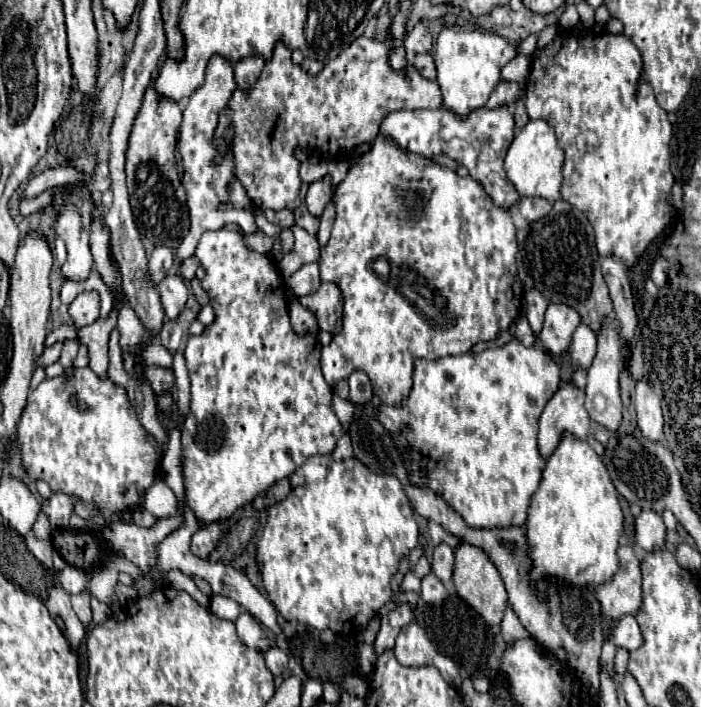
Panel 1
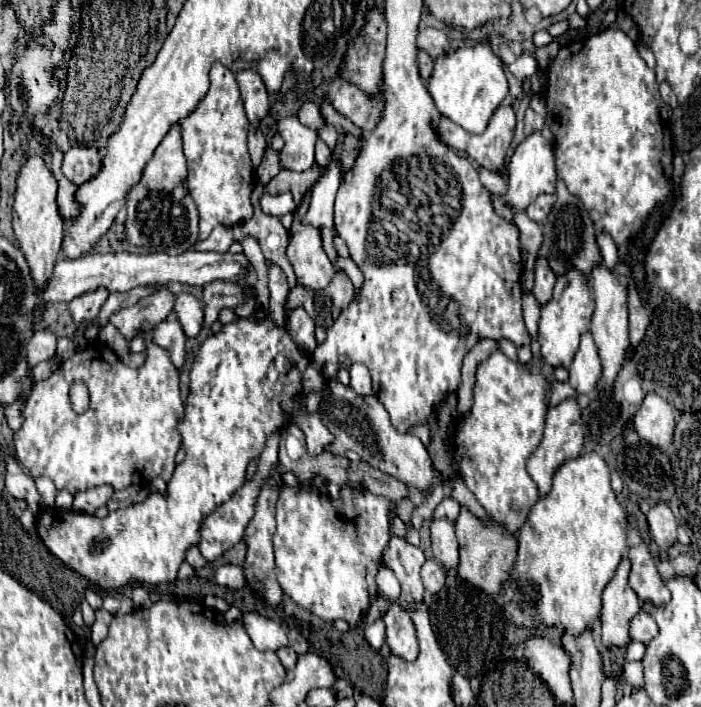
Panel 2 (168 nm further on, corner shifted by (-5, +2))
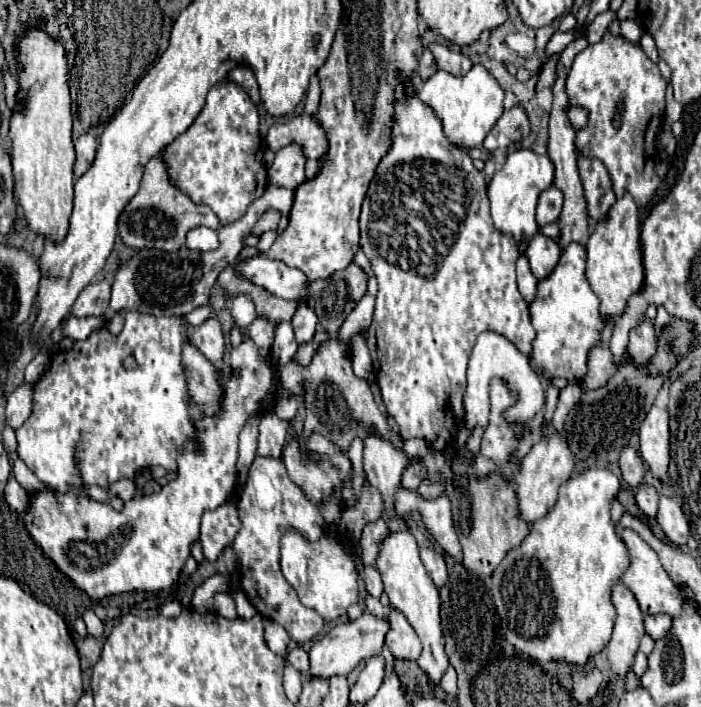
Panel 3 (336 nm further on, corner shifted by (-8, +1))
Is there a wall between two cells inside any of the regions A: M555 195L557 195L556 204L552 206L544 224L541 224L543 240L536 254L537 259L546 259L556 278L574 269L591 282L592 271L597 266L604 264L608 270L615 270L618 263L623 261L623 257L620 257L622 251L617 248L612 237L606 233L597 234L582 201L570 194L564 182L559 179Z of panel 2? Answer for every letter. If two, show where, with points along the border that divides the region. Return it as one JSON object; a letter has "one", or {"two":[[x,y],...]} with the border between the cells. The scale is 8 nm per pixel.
{"A":{"two":[[597,234],[596,243],[599,246],[603,263]]}}

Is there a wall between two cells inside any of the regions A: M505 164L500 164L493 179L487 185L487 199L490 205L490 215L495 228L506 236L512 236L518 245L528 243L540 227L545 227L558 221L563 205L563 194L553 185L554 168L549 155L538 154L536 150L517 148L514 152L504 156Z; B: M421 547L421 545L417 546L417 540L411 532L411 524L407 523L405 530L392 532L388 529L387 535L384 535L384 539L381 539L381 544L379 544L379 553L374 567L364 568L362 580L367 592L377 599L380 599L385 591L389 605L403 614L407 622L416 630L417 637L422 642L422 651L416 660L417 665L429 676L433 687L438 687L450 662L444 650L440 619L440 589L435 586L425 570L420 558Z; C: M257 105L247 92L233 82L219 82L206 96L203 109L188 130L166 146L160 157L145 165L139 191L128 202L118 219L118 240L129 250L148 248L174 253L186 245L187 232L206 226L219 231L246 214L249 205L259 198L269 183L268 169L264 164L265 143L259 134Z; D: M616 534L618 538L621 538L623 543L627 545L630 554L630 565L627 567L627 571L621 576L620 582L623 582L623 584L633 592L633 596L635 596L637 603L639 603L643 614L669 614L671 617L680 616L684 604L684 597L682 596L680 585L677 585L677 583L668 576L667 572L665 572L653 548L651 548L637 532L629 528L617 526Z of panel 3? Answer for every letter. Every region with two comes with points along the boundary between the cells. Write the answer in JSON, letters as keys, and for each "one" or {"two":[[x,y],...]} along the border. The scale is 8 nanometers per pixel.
{"A":{"two":[[552,185],[549,185],[537,198],[535,220],[540,226]]},"B":{"two":[[373,567],[380,575],[384,590]]},"C":{"two":[[161,156],[170,181],[196,203],[205,204],[219,218],[222,225]]},"D":"one"}

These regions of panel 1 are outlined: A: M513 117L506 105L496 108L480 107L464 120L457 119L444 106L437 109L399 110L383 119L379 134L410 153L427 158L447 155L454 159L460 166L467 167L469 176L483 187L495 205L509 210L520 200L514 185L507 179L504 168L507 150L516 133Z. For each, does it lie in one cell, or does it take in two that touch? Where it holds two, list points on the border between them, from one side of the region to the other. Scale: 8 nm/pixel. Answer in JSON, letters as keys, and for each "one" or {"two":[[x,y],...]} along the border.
{"A":"one"}

